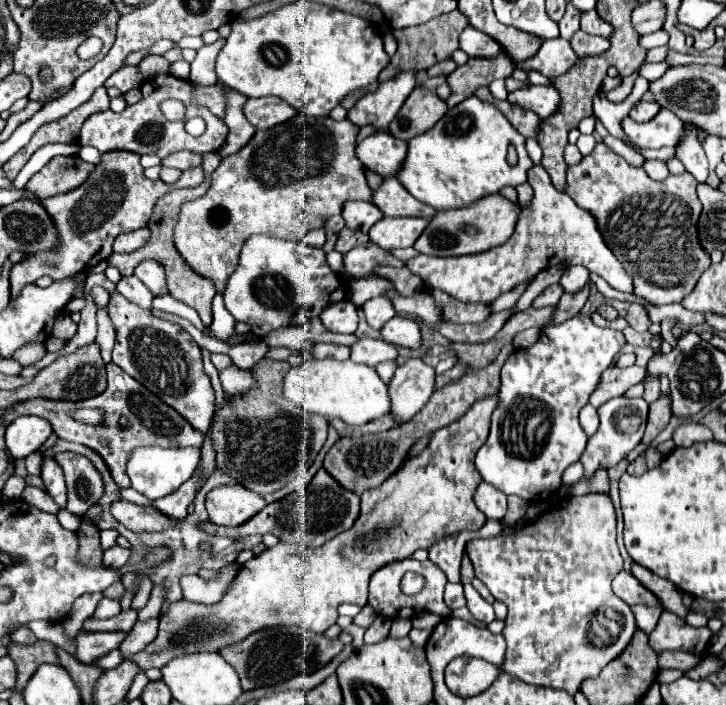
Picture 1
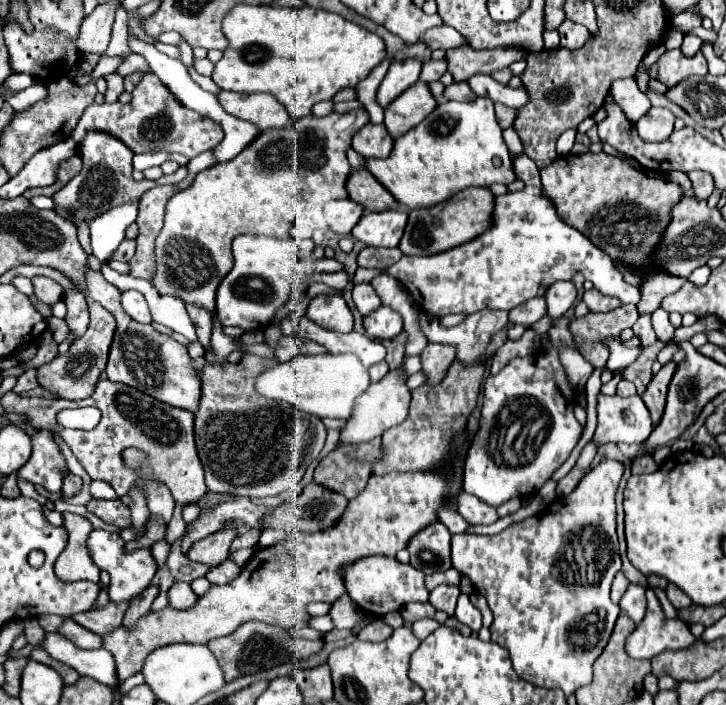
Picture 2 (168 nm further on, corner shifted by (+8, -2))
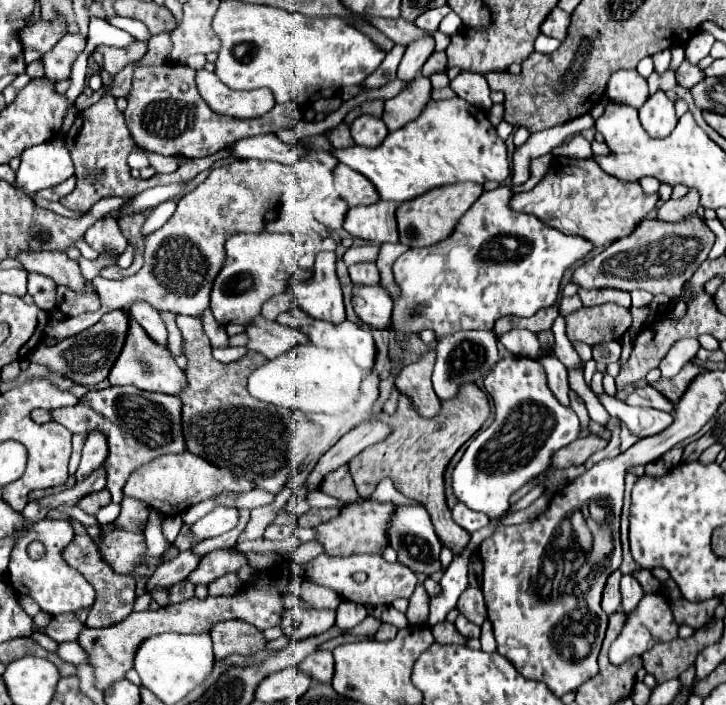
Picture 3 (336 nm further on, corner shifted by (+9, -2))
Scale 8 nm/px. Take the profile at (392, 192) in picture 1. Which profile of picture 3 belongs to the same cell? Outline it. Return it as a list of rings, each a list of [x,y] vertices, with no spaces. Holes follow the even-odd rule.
[[[337,164],[333,170],[333,180],[335,180],[335,190],[337,194],[349,204],[349,206],[359,206],[359,204],[375,204],[379,200],[379,194],[375,186],[363,178],[359,172],[345,164]]]

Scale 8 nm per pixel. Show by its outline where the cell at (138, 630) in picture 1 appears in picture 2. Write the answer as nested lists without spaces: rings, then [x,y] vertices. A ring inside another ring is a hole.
[[[148,586],[140,596],[136,596],[136,600],[132,600],[130,608],[126,610],[122,626],[132,630],[138,624],[138,620],[150,612],[150,606],[156,596],[158,596],[158,586]]]

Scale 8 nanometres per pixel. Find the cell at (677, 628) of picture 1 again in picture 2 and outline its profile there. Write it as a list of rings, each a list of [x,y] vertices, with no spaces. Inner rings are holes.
[[[646,590],[648,610],[644,620],[636,626],[632,636],[626,640],[626,652],[632,658],[654,658],[666,650],[684,650],[696,642],[688,624],[680,620],[668,620],[662,612],[660,600],[654,590]]]

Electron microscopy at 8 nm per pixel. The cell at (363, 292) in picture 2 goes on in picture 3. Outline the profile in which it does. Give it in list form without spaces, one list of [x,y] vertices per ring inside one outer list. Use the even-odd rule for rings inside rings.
[[[357,262],[349,266],[349,276],[355,284],[375,284],[379,282],[379,270],[375,262]]]

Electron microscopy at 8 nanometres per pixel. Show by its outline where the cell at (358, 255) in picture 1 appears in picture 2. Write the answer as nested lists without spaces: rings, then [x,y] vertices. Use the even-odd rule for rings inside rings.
[[[324,258],[324,260],[316,260],[316,270],[318,272],[338,272],[338,270],[344,270],[344,264],[340,264],[338,260],[334,258]]]

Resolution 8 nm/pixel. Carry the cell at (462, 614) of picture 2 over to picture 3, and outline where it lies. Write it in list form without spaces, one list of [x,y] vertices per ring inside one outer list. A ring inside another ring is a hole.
[[[459,614],[459,618],[455,620],[455,626],[457,626],[457,630],[469,640],[469,638],[479,638],[479,634],[481,634],[481,628],[479,626],[475,626],[475,624],[471,624],[467,618],[463,618],[463,614]]]

